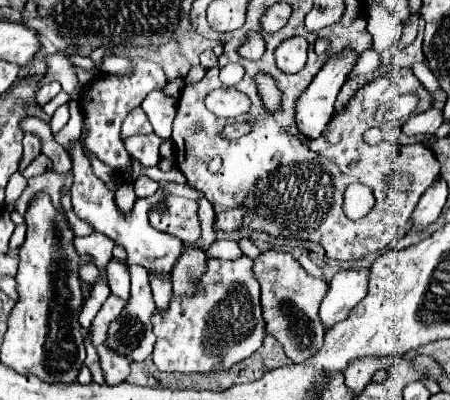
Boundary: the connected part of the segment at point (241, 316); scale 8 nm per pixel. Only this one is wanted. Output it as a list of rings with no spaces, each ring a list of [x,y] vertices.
[[[241,256],[237,260],[207,260],[207,270],[193,280],[195,294],[179,296],[173,294],[165,310],[153,312],[153,332],[157,336],[155,350],[151,354],[155,366],[161,372],[211,372],[231,368],[235,362],[251,356],[265,336],[265,322],[261,318],[261,290],[257,278],[253,276],[253,260]]]

